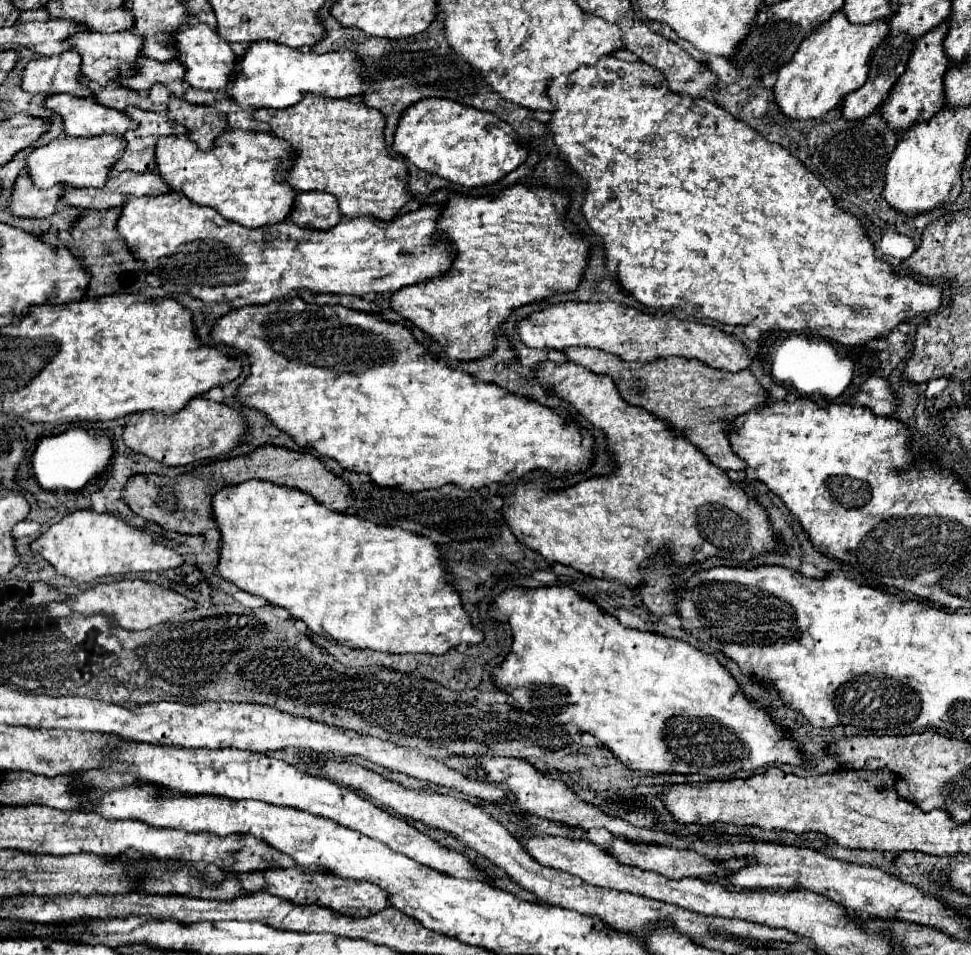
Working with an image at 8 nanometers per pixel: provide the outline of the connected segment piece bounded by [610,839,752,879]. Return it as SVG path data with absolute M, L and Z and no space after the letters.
M614 841L612 843L612 851L610 851L620 863L624 865L632 865L644 871L656 871L668 879L682 879L682 877L708 877L720 871L738 871L744 865L750 865L752 859L728 859L724 863L714 863L712 859L690 851L690 849L672 849L666 845L650 845L650 843L634 843L634 841Z

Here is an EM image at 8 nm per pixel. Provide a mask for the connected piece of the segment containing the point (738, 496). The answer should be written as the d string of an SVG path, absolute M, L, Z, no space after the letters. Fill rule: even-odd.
M552 361L538 365L536 375L542 385L548 385L556 395L572 403L580 415L608 435L618 467L608 477L592 477L556 493L544 491L540 483L518 485L514 495L508 497L510 505L502 513L512 533L526 547L538 551L548 561L574 567L596 579L618 581L620 585L632 589L644 585L640 565L642 561L650 561L658 551L666 553L676 569L706 561L714 555L744 565L752 557L784 551L780 535L772 529L766 509L756 499L750 499L738 485L734 485L726 471L712 465L696 445L688 443L688 439L680 433L676 435L676 431L660 417L642 407L628 405L608 375L596 375L576 363L558 365Z

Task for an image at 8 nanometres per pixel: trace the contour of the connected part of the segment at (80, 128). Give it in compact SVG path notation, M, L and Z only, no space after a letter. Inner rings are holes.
M50 95L46 101L50 111L56 111L64 119L64 133L74 137L88 135L124 135L128 129L136 129L138 123L126 113L104 107L96 99L84 99L74 95Z

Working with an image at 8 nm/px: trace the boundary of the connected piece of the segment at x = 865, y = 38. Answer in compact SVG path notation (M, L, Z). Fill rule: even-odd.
M836 11L816 33L804 39L804 45L796 51L796 57L780 69L774 85L776 105L786 117L794 119L820 119L826 111L834 109L848 93L860 89L866 83L870 71L872 53L888 37L888 19L872 21L868 25L852 25L844 17L844 11Z

